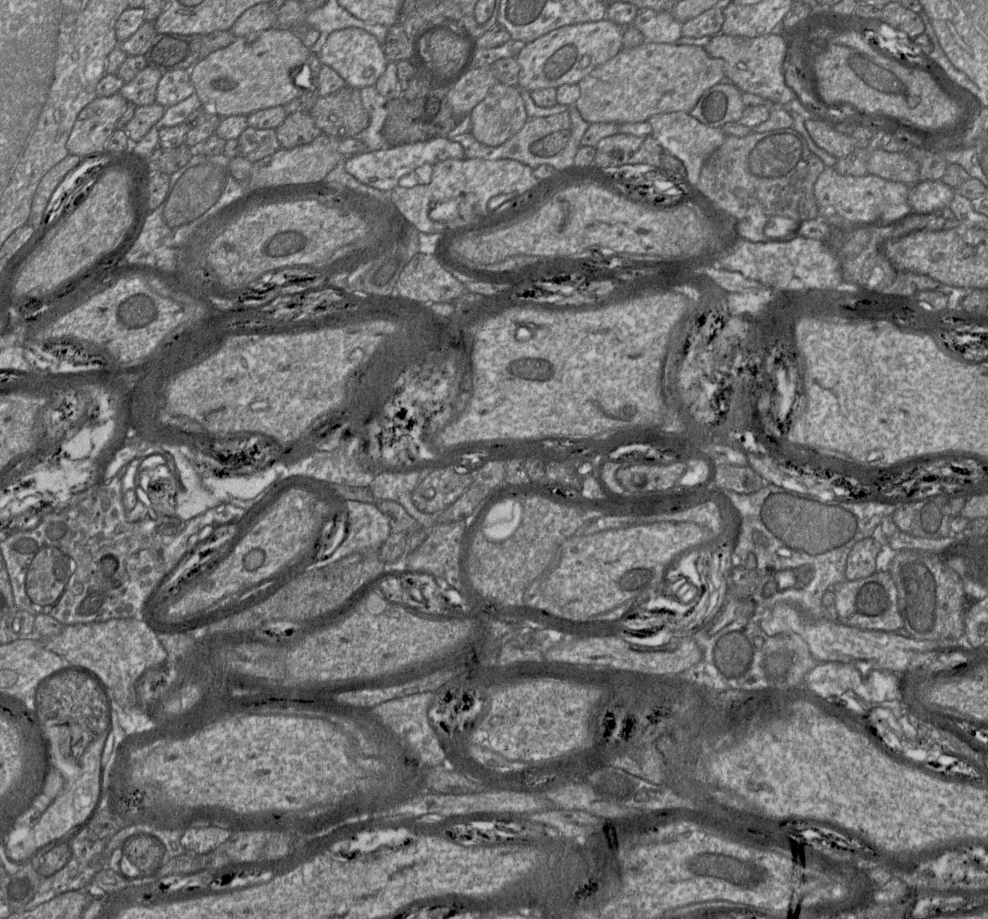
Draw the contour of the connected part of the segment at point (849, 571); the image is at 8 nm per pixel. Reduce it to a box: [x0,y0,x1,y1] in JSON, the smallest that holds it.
[845,537,881,580]

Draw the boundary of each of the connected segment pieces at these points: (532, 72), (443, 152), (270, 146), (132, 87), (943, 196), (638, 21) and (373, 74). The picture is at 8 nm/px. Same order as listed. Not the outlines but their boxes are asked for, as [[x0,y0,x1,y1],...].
[[516,18,624,91],[345,137,465,192],[238,126,281,163],[118,65,162,106],[909,180,955,213],[632,9,682,43],[319,27,388,89]]

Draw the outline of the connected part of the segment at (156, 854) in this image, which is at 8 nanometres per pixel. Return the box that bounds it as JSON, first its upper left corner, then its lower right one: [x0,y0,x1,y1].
[108,834,164,880]

